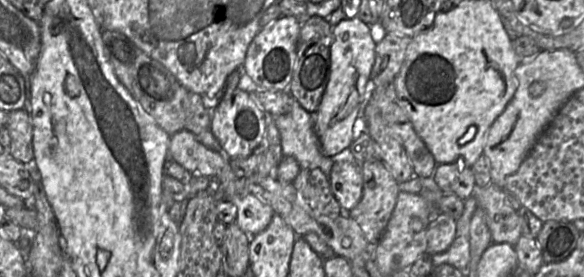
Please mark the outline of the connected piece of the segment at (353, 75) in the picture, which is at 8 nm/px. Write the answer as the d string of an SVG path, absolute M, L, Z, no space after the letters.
M358 17L346 18L333 27L330 80L318 109L311 113L313 128L325 156L332 158L348 150L356 133L366 132L364 110L369 99L376 45L371 27Z

